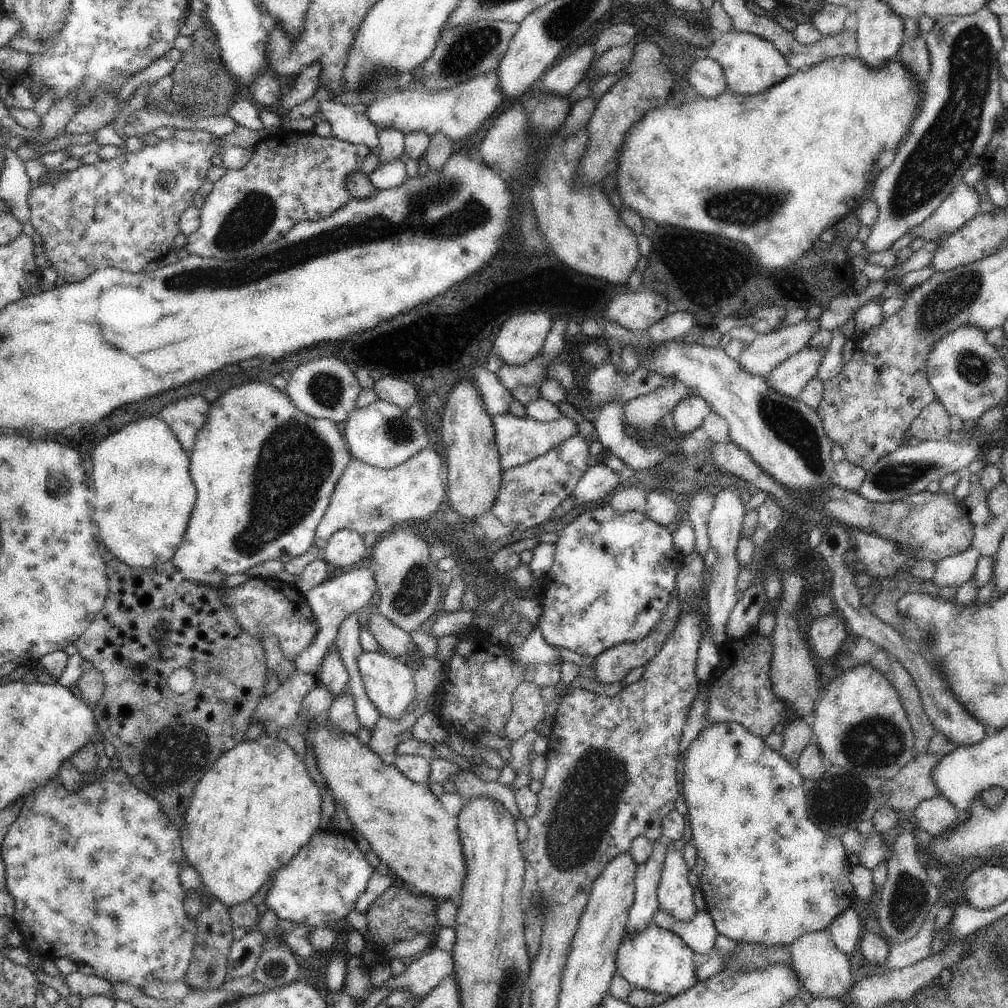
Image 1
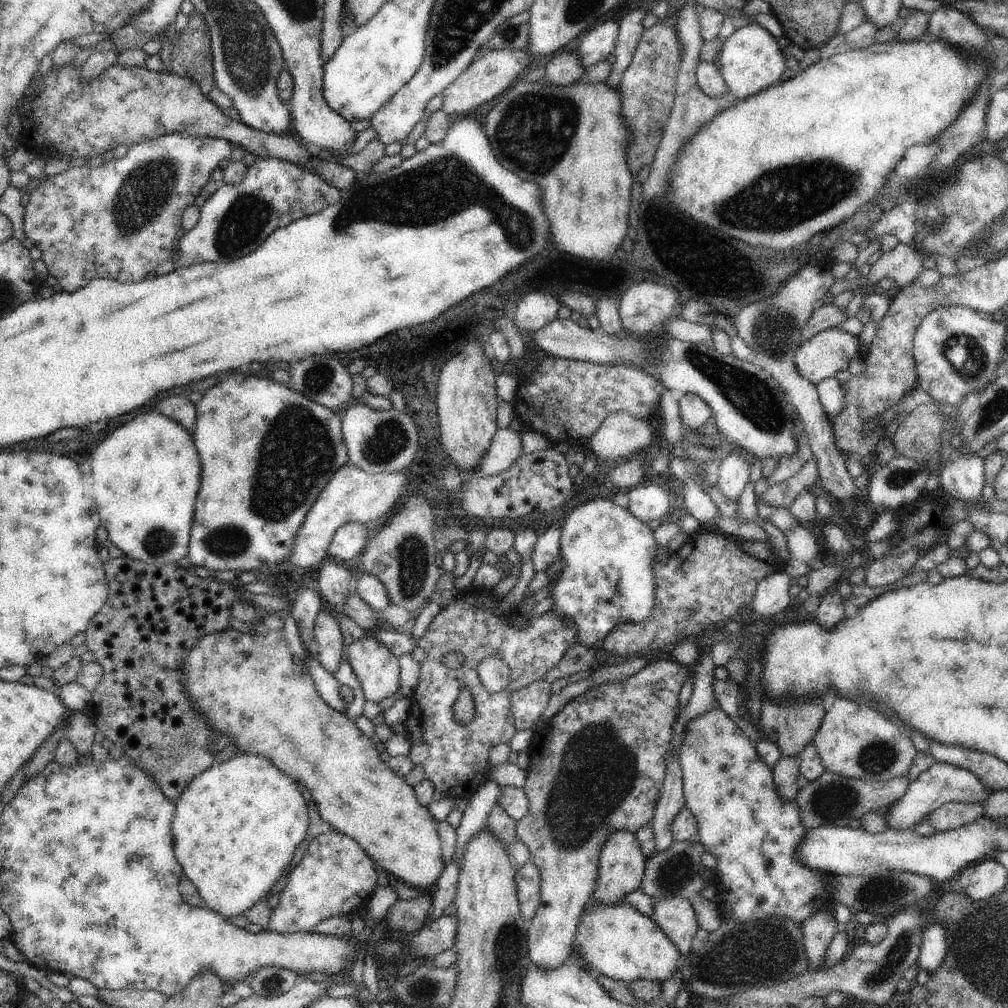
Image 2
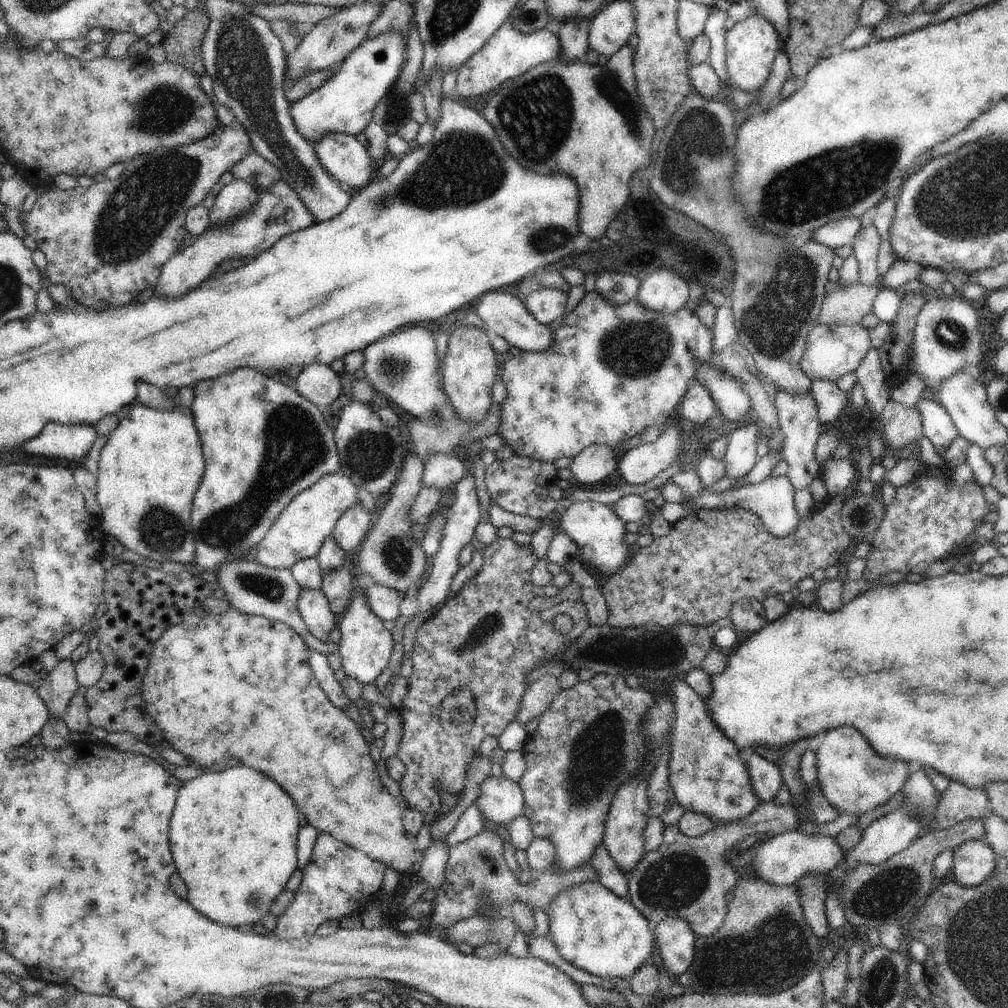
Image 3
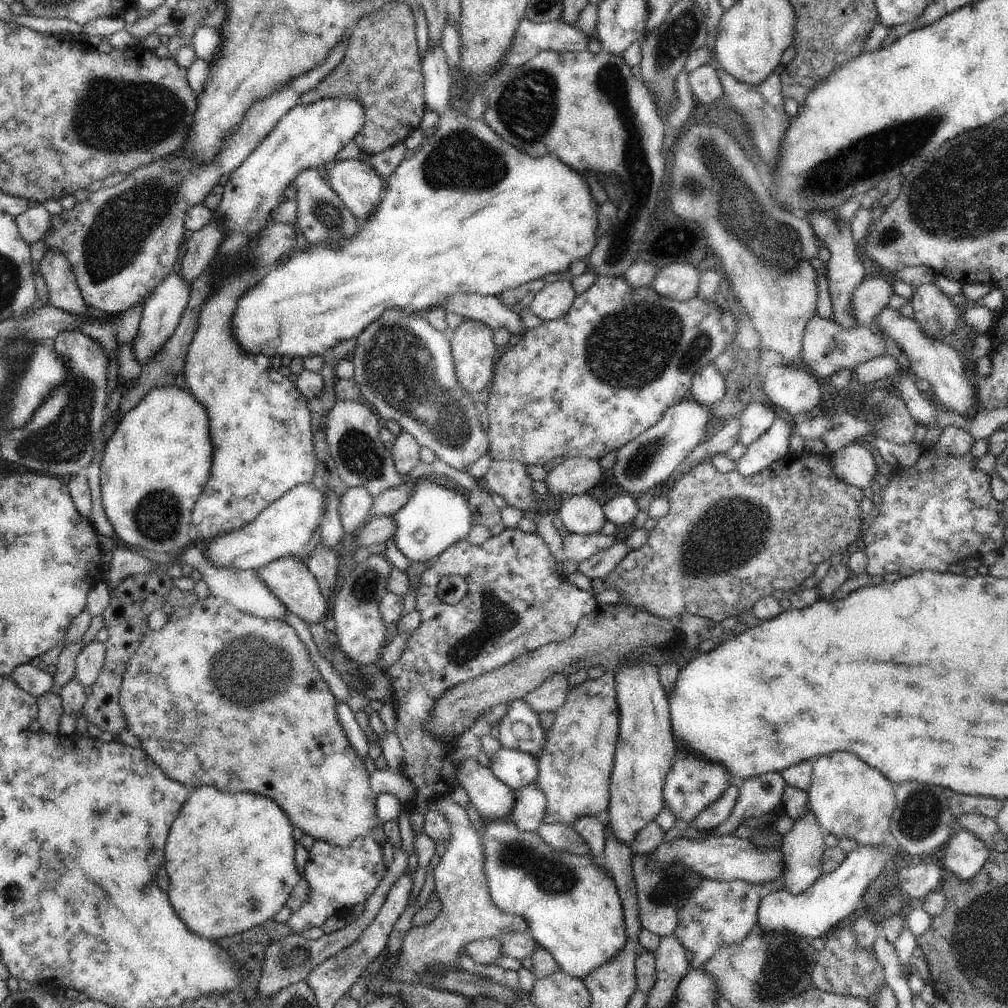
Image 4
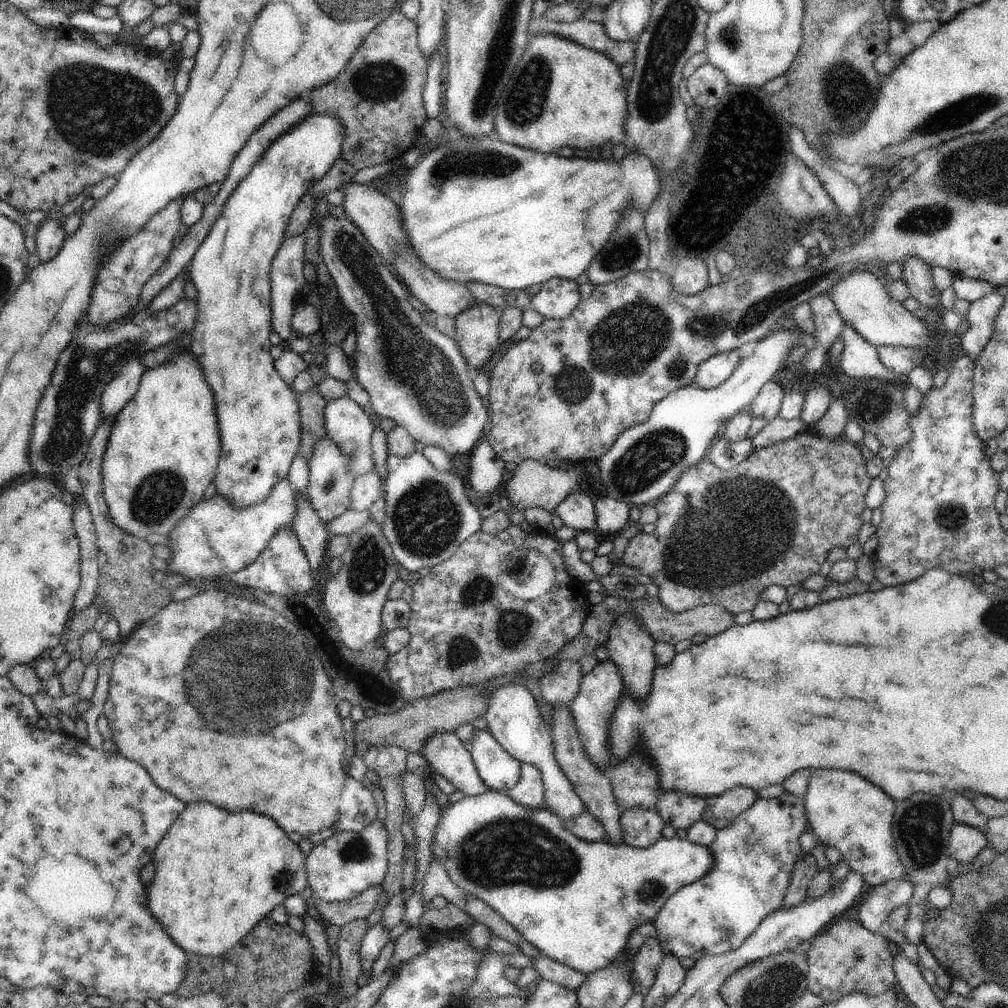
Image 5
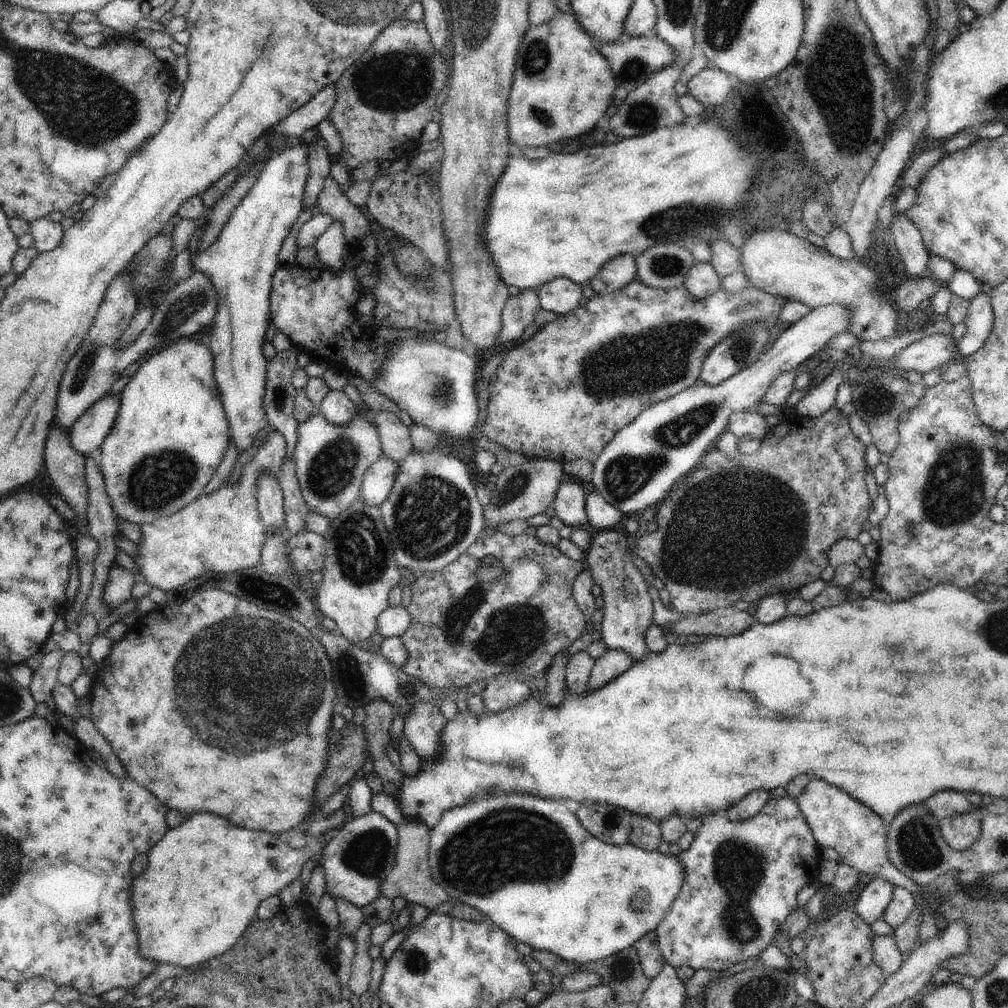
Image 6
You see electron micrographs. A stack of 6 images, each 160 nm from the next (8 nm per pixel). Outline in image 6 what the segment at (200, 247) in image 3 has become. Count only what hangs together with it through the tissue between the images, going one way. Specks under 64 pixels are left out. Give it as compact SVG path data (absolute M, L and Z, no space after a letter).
M107 394L98 402L95 402L69 428L72 448L85 457L96 455L114 426L119 408L119 398Z

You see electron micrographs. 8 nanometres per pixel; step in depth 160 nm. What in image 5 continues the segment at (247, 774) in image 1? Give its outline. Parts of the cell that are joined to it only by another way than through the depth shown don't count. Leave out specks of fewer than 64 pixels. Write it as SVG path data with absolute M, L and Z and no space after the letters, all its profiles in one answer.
M190 804L162 838L154 852L156 874L148 886L148 908L152 916L168 930L168 934L192 954L222 956L277 904L292 894L302 894L307 884L307 856L298 843L288 838L280 826L266 816L254 812L230 814L214 804Z

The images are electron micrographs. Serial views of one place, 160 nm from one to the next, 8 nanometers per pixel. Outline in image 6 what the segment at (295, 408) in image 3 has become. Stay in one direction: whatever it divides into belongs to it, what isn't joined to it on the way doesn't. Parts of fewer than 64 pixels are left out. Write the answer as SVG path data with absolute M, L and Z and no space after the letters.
M303 141L298 147L293 147L275 157L270 156L256 184L253 184L242 202L235 208L234 214L221 230L217 240L203 253L191 252L190 259L194 270L209 276L220 298L218 312L214 318L210 350L216 360L216 380L218 380L222 398L224 398L224 408L226 408L231 428L230 434L236 442L239 454L252 446L256 436L262 438L262 442L257 444L260 447L267 443L267 436L274 430L263 409L268 364L268 360L264 358L263 344L266 340L267 321L271 318L268 294L270 294L273 274L280 266L278 253L282 242L288 236L298 215L303 211L306 180L310 174L307 156L307 146L303 144Z

